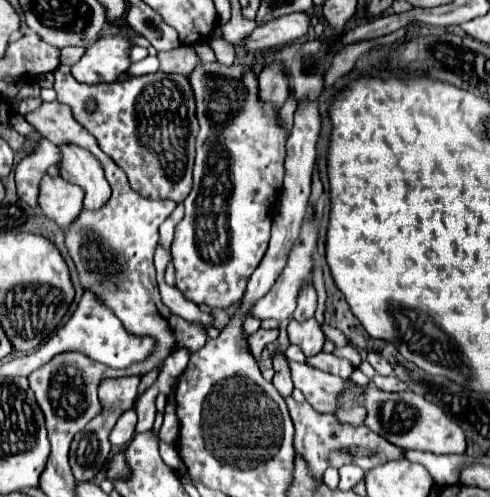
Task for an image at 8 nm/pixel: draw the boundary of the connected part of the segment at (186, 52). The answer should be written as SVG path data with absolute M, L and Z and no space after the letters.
M181 46L169 52L157 52L157 58L161 62L159 70L167 74L189 74L201 62L197 52L189 46Z

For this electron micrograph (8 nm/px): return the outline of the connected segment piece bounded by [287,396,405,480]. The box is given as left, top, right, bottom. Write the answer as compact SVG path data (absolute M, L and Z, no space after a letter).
M291 396L287 398L287 406L295 424L295 452L301 454L307 464L311 464L311 470L315 472L315 478L321 480L323 472L329 466L341 468L345 464L355 464L363 468L363 472L369 472L375 466L383 466L393 460L403 460L405 450L387 442L383 436L377 432L369 430L367 426L353 426L353 424L343 424L335 420L333 414L319 414L311 408L309 402L295 402Z

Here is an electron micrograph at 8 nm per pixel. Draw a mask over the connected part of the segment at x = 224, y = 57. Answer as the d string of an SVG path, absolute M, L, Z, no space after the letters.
M223 38L212 40L210 45L215 52L218 62L226 65L231 65L234 62L234 47Z

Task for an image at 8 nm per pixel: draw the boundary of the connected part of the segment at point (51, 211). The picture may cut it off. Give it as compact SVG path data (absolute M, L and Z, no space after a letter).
M45 176L39 190L39 206L43 214L57 226L71 226L83 210L83 188L63 180Z

